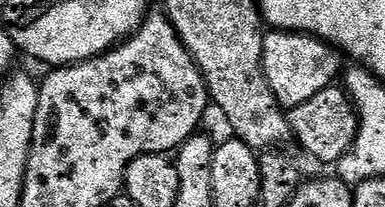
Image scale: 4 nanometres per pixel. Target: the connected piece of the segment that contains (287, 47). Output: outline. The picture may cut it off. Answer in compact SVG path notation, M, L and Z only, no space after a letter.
M270 30L263 41L263 69L282 109L303 105L303 101L315 97L315 93L334 86L343 71L341 62L343 56L336 47L313 35Z

